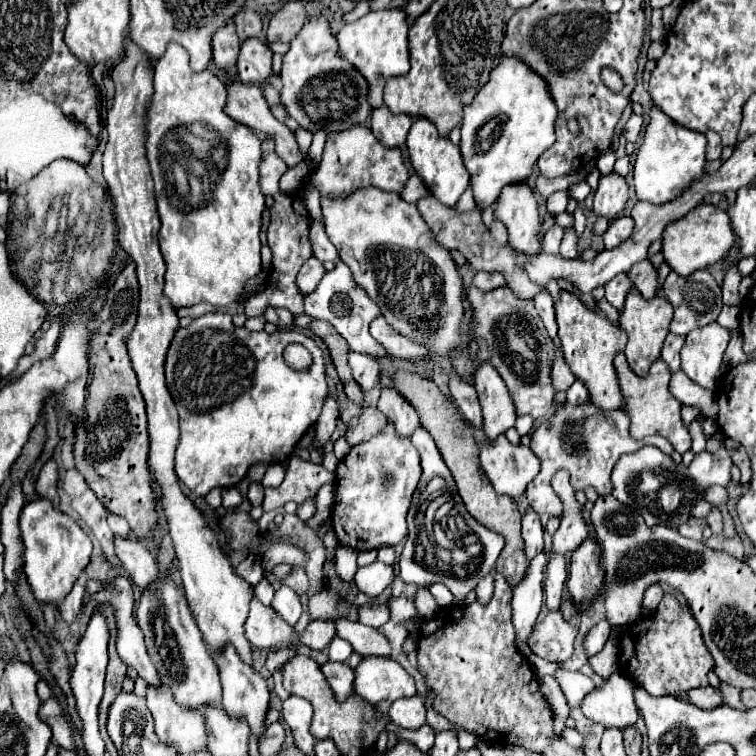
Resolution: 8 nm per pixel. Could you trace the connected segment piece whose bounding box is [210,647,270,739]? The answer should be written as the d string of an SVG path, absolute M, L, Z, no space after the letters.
M226 647L220 653L210 653L220 669L220 679L222 679L222 695L224 695L224 709L230 713L234 719L244 719L250 727L250 731L256 735L256 739L262 739L262 731L266 731L266 713L268 713L268 701L270 701L270 691L266 687L264 677L260 677L254 669L246 667L236 651L232 647Z

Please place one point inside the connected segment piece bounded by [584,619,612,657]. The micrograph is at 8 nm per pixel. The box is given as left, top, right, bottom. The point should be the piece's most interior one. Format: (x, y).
(598, 635)

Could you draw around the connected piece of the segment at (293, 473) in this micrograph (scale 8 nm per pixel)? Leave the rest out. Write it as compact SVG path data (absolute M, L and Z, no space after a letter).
M296 453L290 457L288 467L286 467L286 477L280 487L276 489L266 489L264 493L264 511L272 511L278 507L284 507L284 503L294 501L294 503L304 503L306 499L314 497L316 491L332 483L334 475L328 473L322 465L316 465L312 461L302 461Z

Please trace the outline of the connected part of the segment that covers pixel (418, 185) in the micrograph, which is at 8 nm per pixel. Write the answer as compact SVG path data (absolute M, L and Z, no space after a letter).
M412 175L412 177L408 179L404 191L402 191L402 197L404 197L408 203L416 203L418 199L428 197L428 195L430 195L430 191L426 191L426 185L418 179L418 175Z

